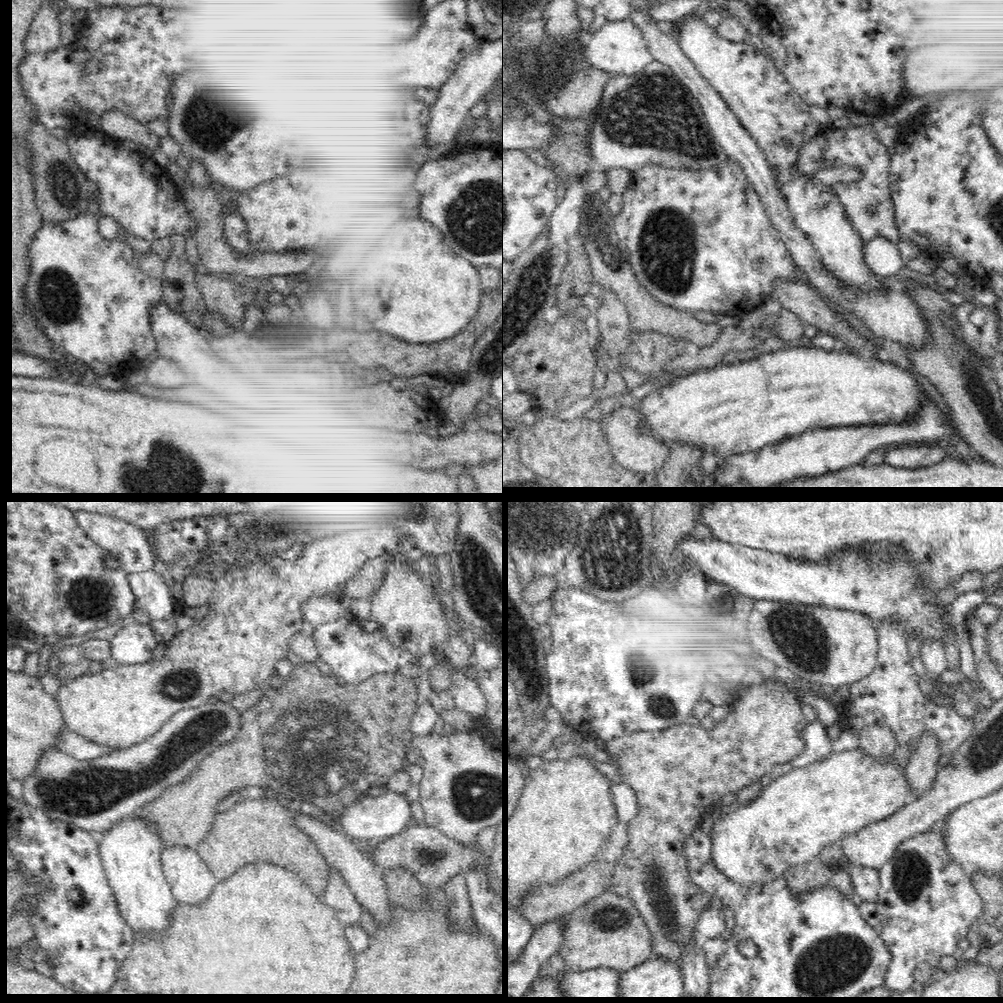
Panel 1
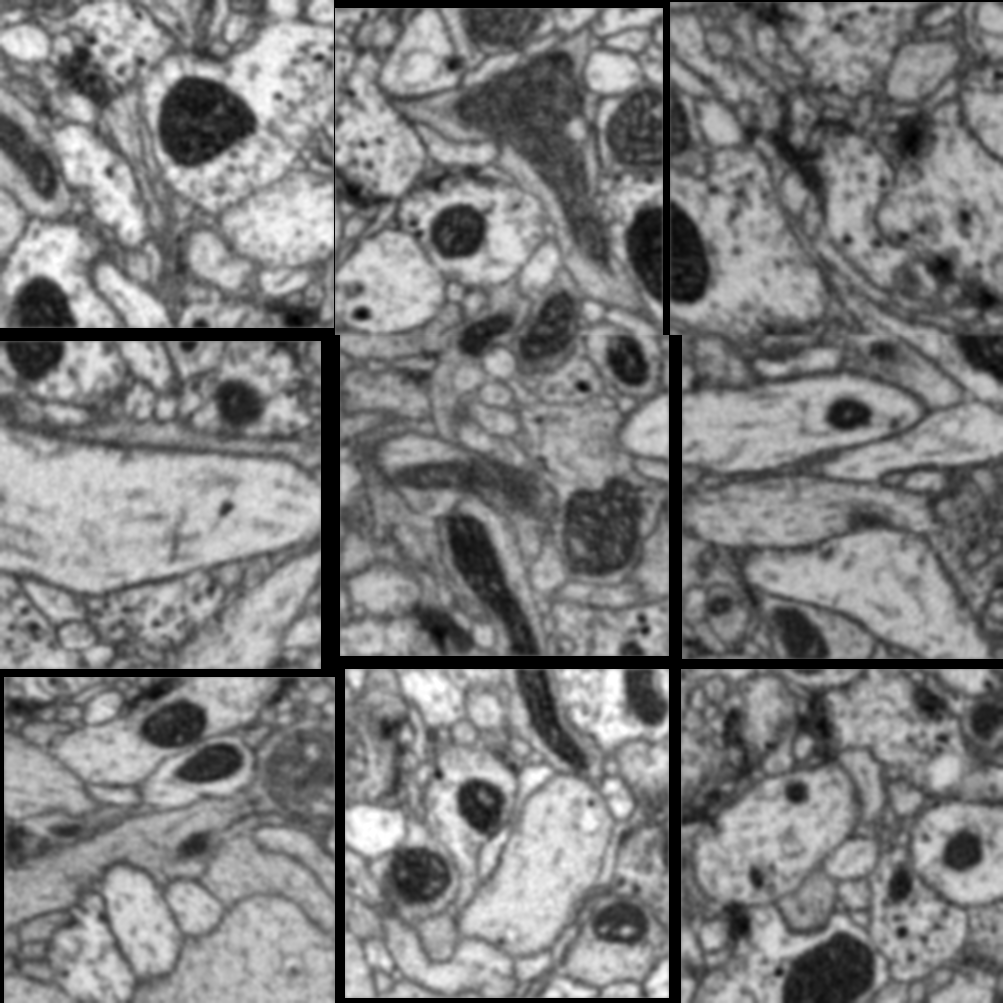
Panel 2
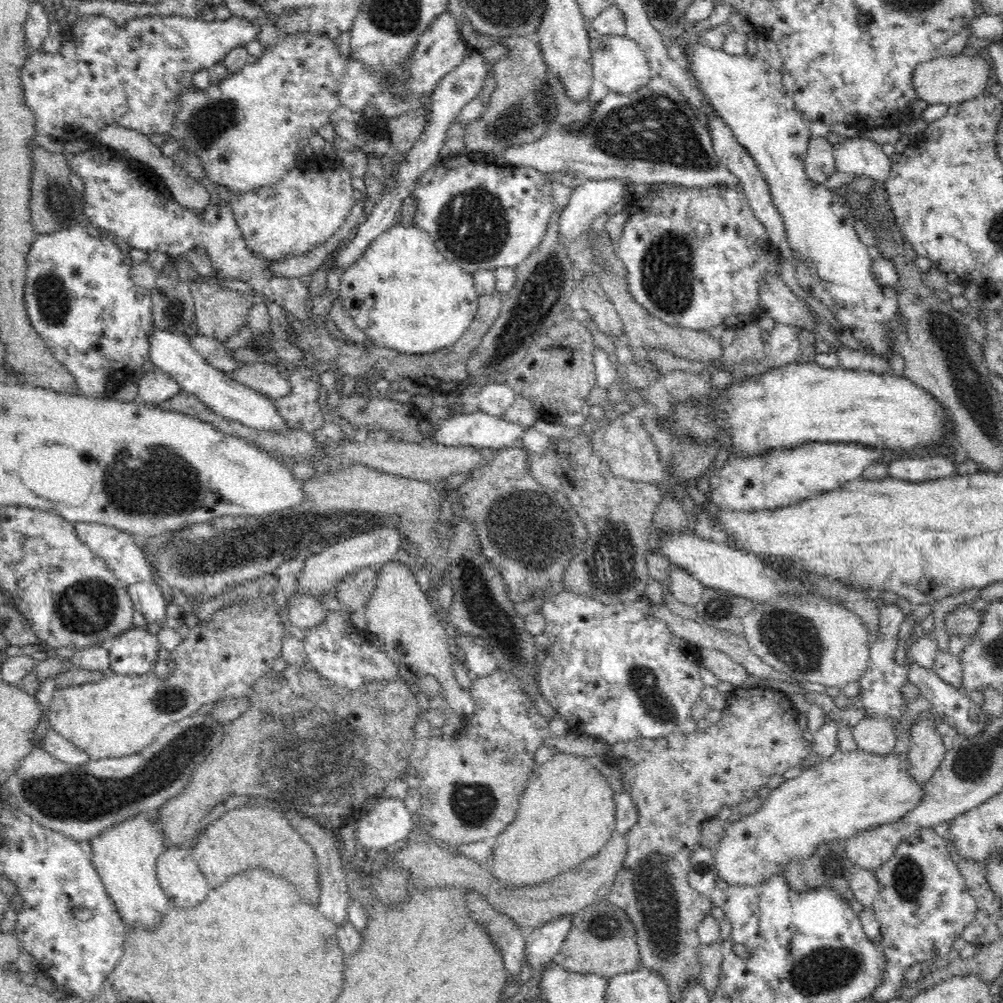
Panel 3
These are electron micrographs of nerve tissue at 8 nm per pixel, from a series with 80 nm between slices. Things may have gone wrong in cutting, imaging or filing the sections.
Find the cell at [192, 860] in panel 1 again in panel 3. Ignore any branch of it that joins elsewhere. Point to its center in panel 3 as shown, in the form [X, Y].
[180, 877]

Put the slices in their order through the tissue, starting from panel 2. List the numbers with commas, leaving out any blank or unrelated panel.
2, 1, 3

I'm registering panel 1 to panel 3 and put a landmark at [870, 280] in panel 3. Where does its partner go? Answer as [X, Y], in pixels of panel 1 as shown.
[871, 265]

